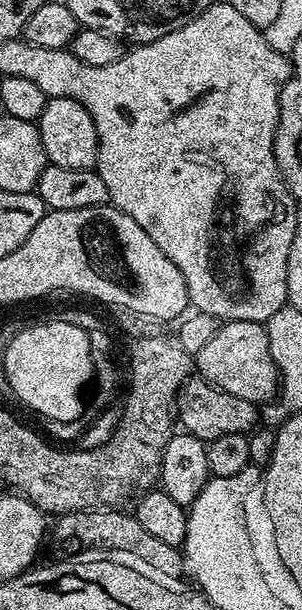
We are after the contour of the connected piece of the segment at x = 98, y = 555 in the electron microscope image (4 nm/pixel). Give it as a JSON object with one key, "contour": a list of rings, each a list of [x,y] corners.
{"contour":[[[79,510],[73,514],[61,514],[55,519],[56,531],[51,531],[50,542],[56,545],[56,550],[60,556],[75,556],[81,562],[106,562],[111,559],[113,562],[122,564],[126,568],[134,568],[134,572],[141,576],[147,576],[154,580],[154,584],[162,584],[162,588],[170,588],[174,592],[182,592],[186,589],[186,571],[184,569],[184,555],[179,549],[170,544],[165,544],[163,540],[158,540],[158,536],[150,536],[142,524],[131,513],[115,510]]]}

